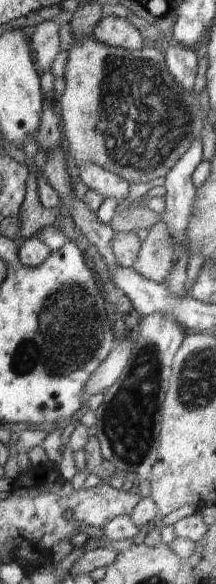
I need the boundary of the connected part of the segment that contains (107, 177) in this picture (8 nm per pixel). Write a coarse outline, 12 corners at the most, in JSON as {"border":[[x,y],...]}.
{"border":[[99,165],[76,172],[88,189],[103,199],[123,203],[129,182]]}

